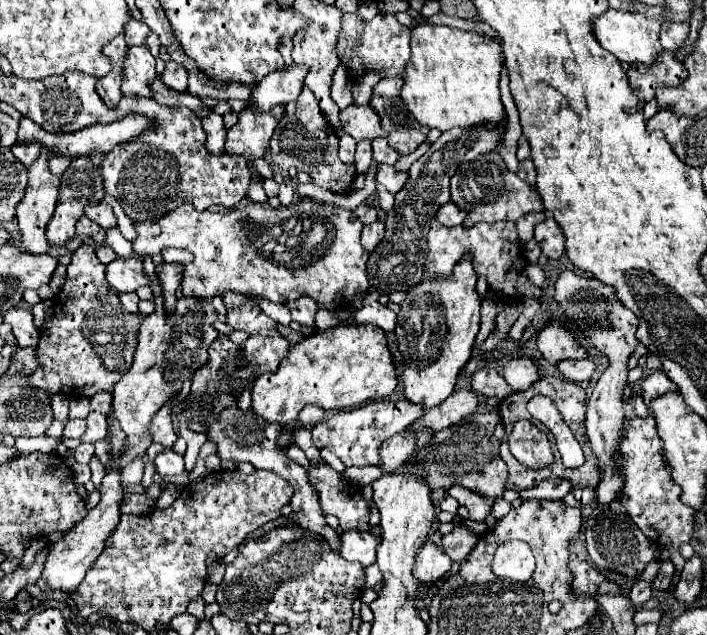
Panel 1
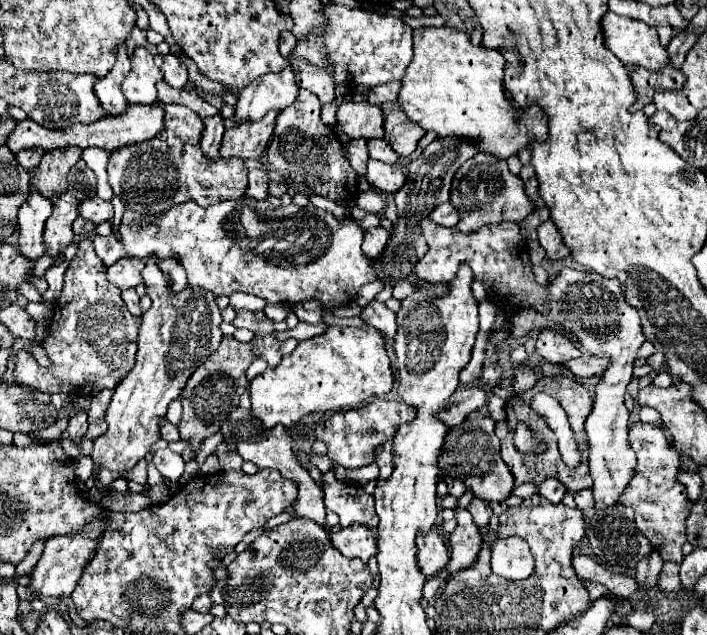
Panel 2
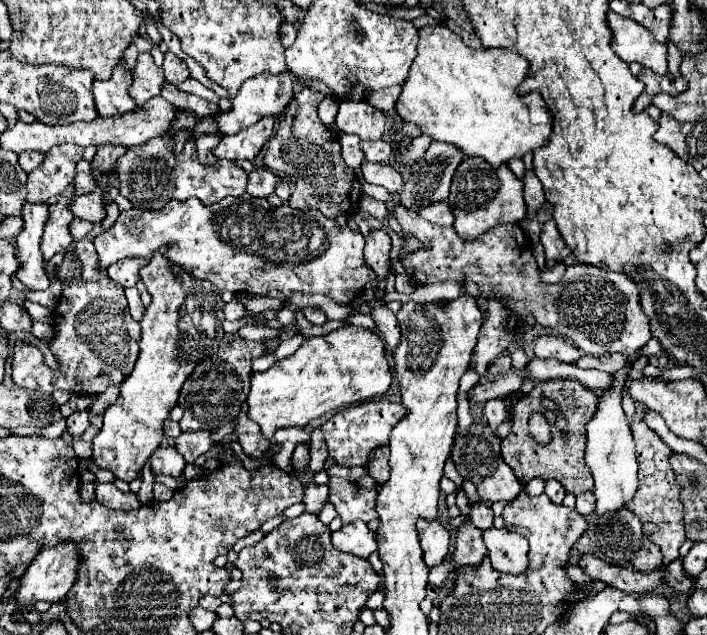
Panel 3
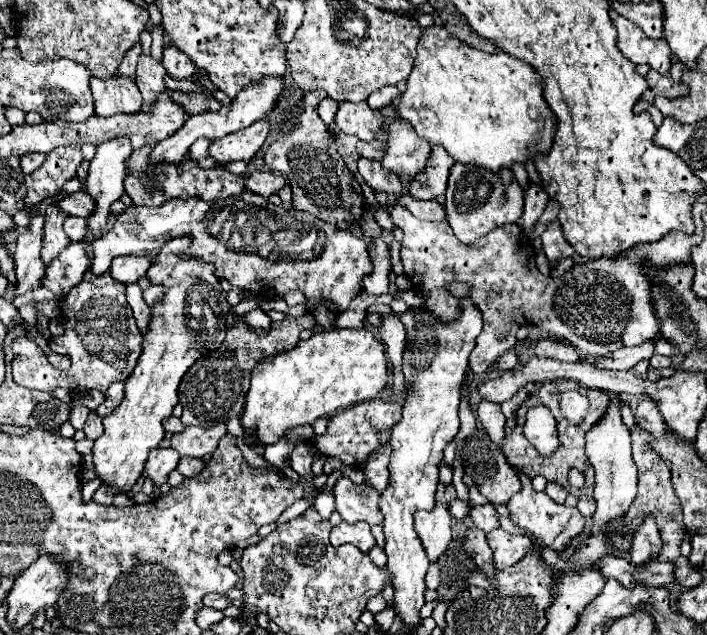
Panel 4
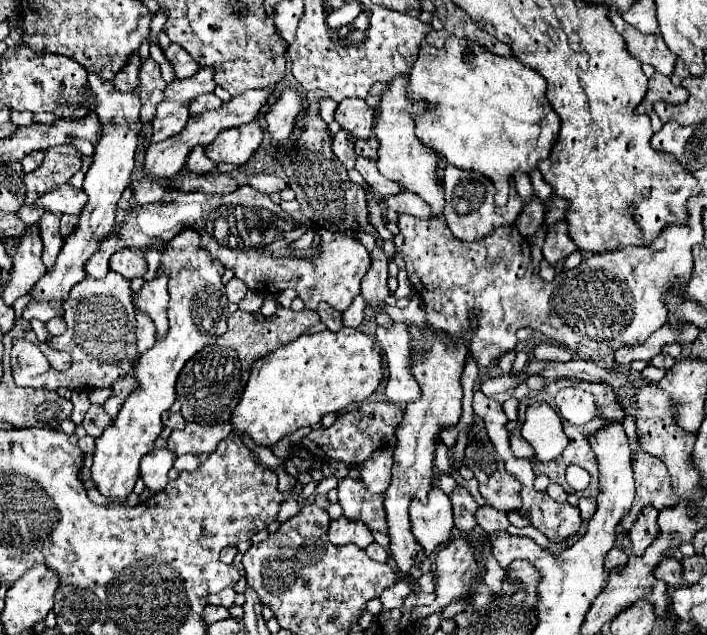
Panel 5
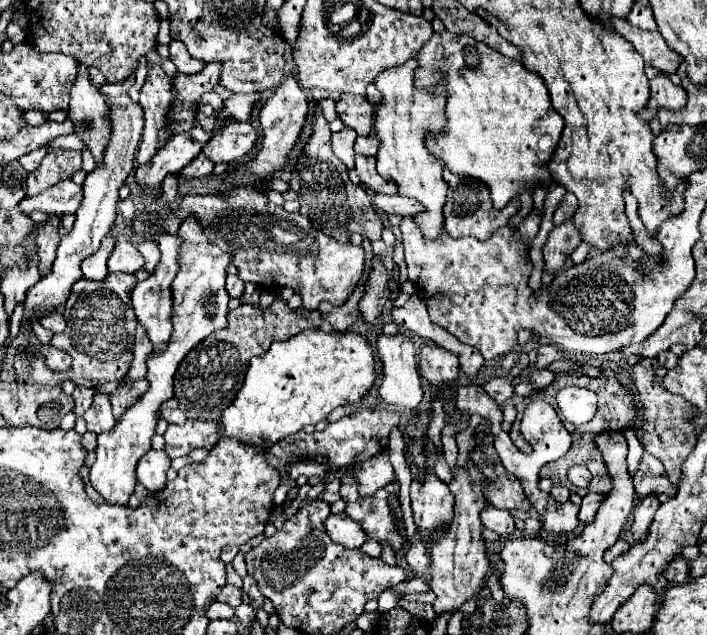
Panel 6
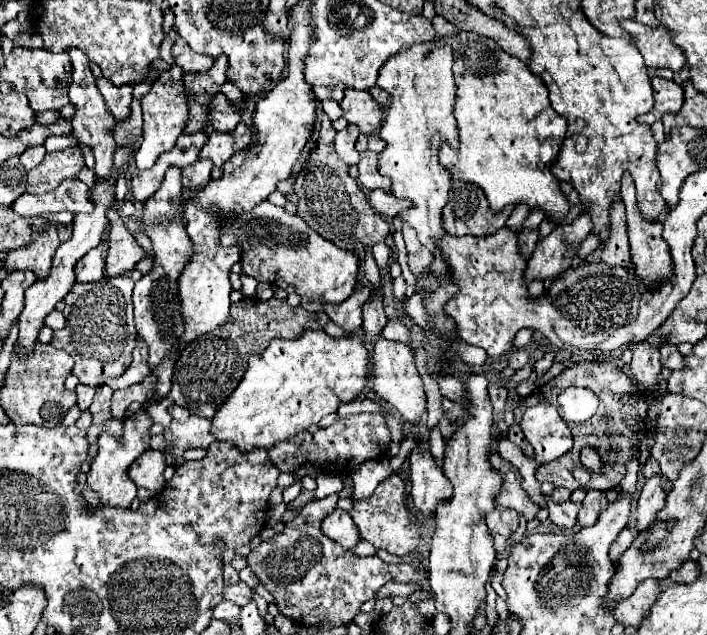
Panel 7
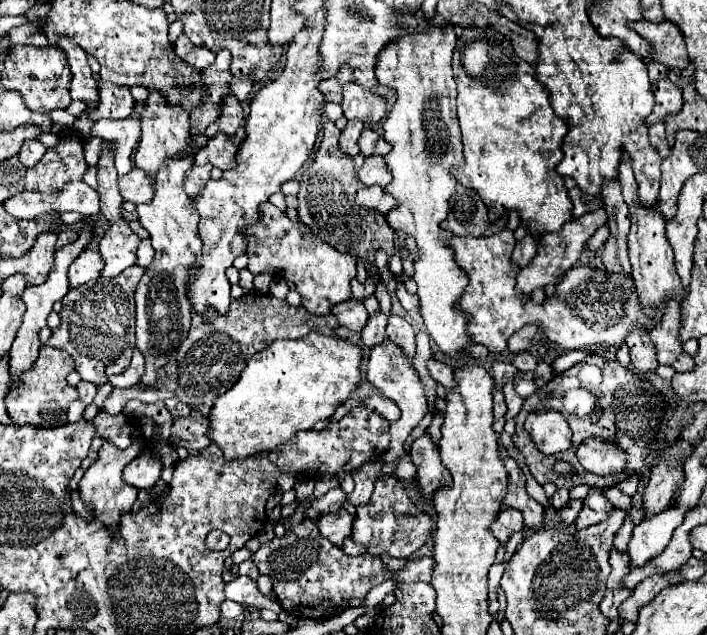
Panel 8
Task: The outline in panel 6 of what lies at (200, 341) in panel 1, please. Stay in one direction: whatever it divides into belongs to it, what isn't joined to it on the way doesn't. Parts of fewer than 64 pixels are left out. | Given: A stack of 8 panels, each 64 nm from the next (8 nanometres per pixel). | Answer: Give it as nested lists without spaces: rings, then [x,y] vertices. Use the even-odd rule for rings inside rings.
[[[188,216],[178,236],[182,238],[182,244],[178,248],[178,274],[172,282],[172,336],[168,340],[168,346],[162,354],[150,354],[146,360],[148,372],[146,380],[150,382],[150,388],[132,404],[126,408],[114,430],[102,432],[98,436],[98,448],[96,448],[96,462],[90,468],[90,484],[94,490],[110,504],[128,504],[128,498],[134,494],[136,486],[136,464],[138,460],[152,448],[150,440],[156,434],[156,424],[160,420],[158,410],[160,406],[174,396],[174,374],[178,370],[178,364],[186,358],[186,354],[198,346],[204,338],[208,338],[212,332],[226,328],[226,314],[228,314],[228,292],[224,288],[226,284],[226,268],[230,266],[228,254],[224,254],[220,248],[208,244],[206,234],[202,232],[198,220]]]

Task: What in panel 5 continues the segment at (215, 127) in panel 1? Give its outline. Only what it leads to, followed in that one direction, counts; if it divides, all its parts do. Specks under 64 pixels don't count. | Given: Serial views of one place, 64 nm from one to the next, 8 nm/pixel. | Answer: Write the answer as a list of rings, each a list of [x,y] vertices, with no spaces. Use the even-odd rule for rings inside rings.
[[[194,146],[190,156],[188,156],[188,162],[186,162],[186,168],[190,172],[196,172],[196,174],[204,174],[204,172],[212,172],[216,168],[216,162],[208,160],[208,156],[204,154],[204,146]]]

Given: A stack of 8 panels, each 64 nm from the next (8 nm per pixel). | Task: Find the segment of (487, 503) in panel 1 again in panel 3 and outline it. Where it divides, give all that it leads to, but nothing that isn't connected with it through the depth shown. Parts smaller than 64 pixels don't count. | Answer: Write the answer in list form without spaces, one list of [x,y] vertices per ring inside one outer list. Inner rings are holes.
[[[450,457],[445,462],[443,476],[449,478],[454,482],[454,484],[456,485],[455,493],[462,490],[463,478],[461,478],[460,474],[458,474],[458,471],[456,470],[454,463],[452,462]],[[478,502],[478,504],[472,504],[472,514],[470,514],[470,520],[476,528],[480,530],[488,530],[492,528],[492,520],[494,520],[494,512],[490,506]]]

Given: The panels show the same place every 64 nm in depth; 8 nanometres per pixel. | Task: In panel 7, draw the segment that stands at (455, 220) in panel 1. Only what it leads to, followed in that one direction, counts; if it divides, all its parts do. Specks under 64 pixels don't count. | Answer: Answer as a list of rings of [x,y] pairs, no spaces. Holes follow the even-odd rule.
[[[380,190],[370,194],[370,204],[372,208],[376,208],[376,212],[380,212],[380,216],[388,216],[388,218],[398,216],[406,208],[412,208],[410,200],[398,200],[396,196],[380,192]]]

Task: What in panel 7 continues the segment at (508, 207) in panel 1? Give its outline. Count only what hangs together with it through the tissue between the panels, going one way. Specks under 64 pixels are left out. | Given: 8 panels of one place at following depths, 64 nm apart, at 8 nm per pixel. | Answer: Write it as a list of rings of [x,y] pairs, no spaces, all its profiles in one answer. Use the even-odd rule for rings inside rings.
[[[452,178],[450,200],[444,206],[444,230],[448,234],[452,236],[492,236],[494,232],[506,226],[506,220],[508,220],[508,212],[492,212],[484,192],[476,184]]]

